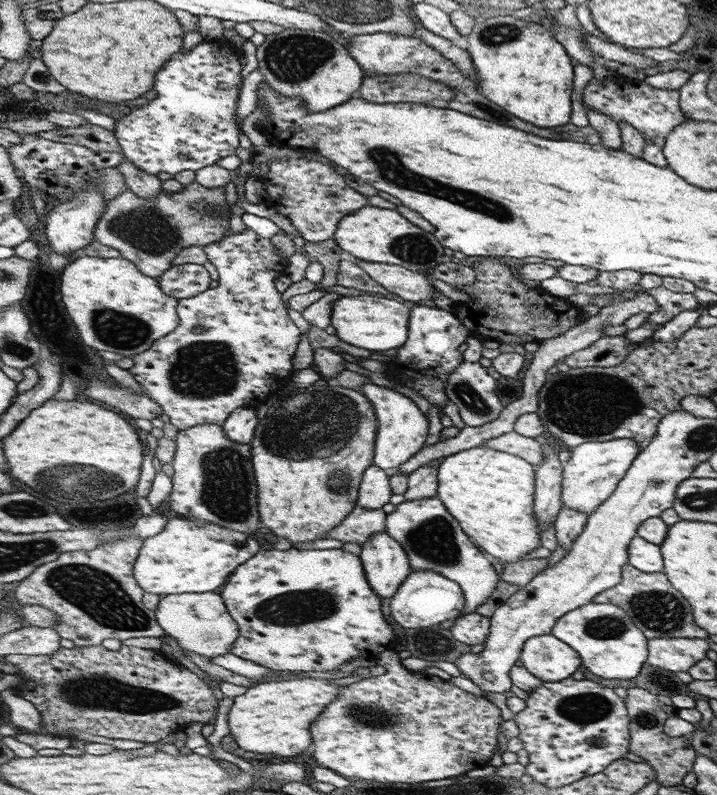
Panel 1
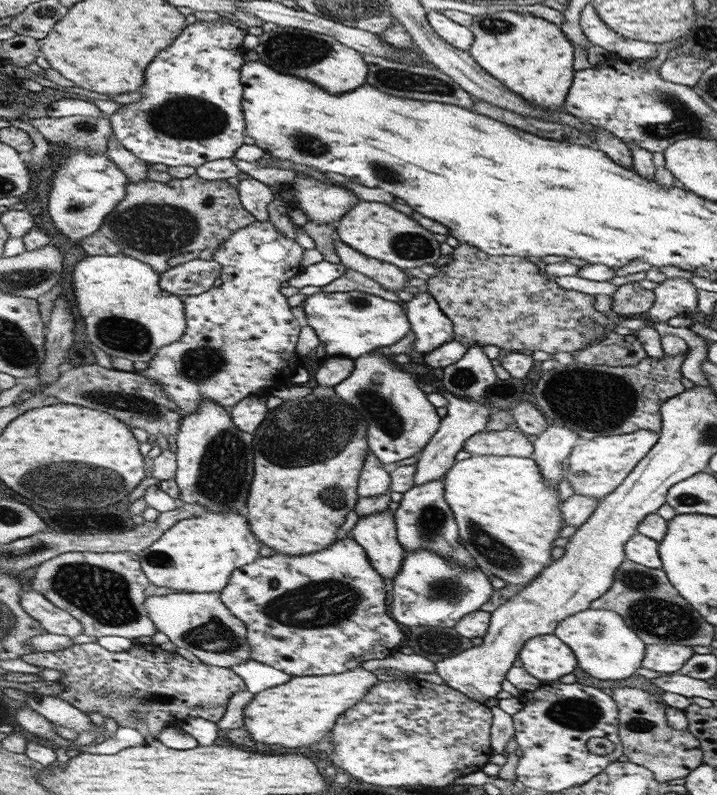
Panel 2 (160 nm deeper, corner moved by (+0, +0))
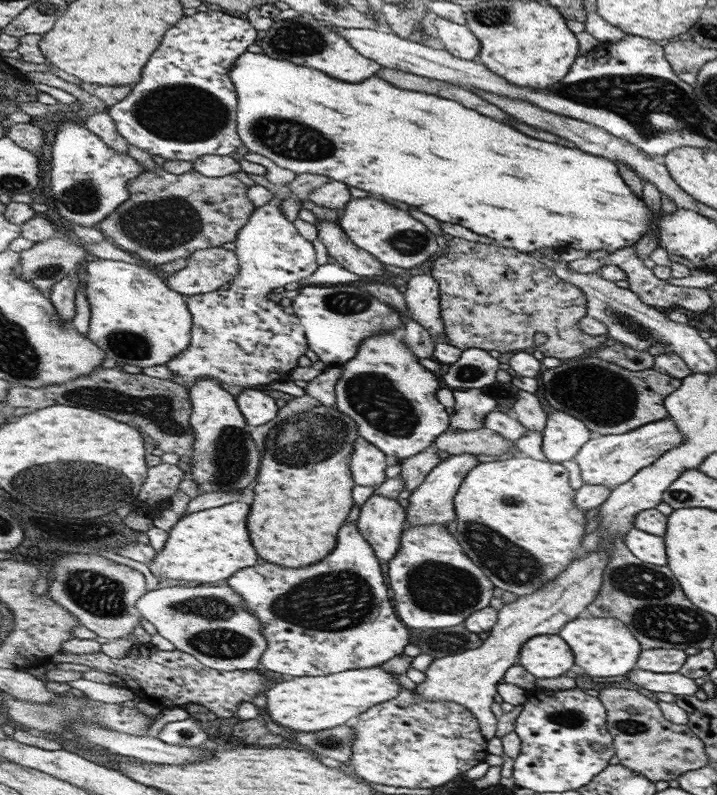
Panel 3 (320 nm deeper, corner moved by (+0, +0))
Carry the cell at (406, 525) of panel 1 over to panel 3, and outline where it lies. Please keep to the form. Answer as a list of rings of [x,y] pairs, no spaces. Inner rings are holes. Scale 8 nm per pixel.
[[[475,454],[450,455],[445,461],[440,461],[422,481],[422,484],[412,491],[408,501],[410,502],[407,510],[406,529],[409,526],[427,524],[448,524],[450,520],[454,520],[454,499],[459,491],[463,480],[471,470],[481,462]]]

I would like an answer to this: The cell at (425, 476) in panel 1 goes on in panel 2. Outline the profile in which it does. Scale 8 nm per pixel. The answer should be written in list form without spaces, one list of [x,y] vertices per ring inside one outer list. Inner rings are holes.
[[[450,393],[444,394],[447,399],[448,414],[444,416],[443,422],[440,424],[439,432],[432,437],[431,443],[427,445],[419,456],[417,469],[415,472],[415,485],[429,483],[436,479],[442,479],[447,472],[452,468],[452,465],[457,462],[454,456],[463,450],[463,447],[473,435],[487,429],[487,424],[494,414],[494,407],[478,404],[474,400],[462,400],[458,396],[452,396]]]

